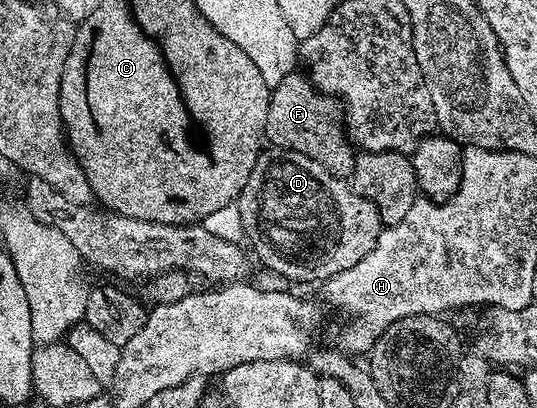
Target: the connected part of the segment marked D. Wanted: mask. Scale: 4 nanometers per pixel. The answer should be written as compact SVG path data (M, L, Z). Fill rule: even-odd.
M279 148L265 149L254 164L254 172L250 172L250 180L246 180L246 188L242 188L238 199L238 207L240 206L240 226L244 229L244 234L248 237L248 242L252 245L251 253L260 257L260 262L264 266L269 266L276 274L281 274L284 278L293 278L296 282L316 282L322 284L327 278L332 278L338 272L342 272L346 268L354 268L354 264L358 264L358 260L362 260L362 256L366 256L366 252L370 252L370 248L374 248L374 244L378 240L382 223L378 216L378 208L374 208L374 204L370 204L370 200L366 200L361 194L356 193L351 185L345 179L334 176L330 172L326 172L326 168L322 168L322 164L318 164L314 160L310 160L310 156L302 156L293 150L282 150Z

